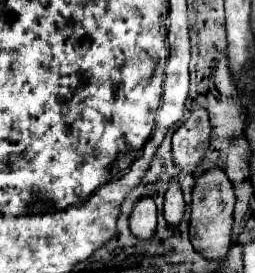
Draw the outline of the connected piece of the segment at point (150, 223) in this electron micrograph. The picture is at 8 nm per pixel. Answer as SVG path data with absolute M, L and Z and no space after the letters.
M142 198L136 202L130 214L130 230L140 240L150 240L156 232L156 204L152 198Z

